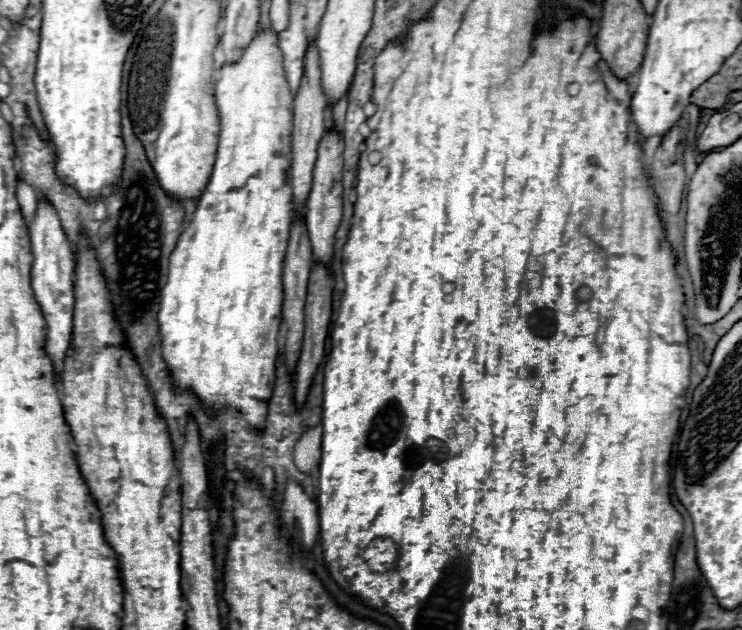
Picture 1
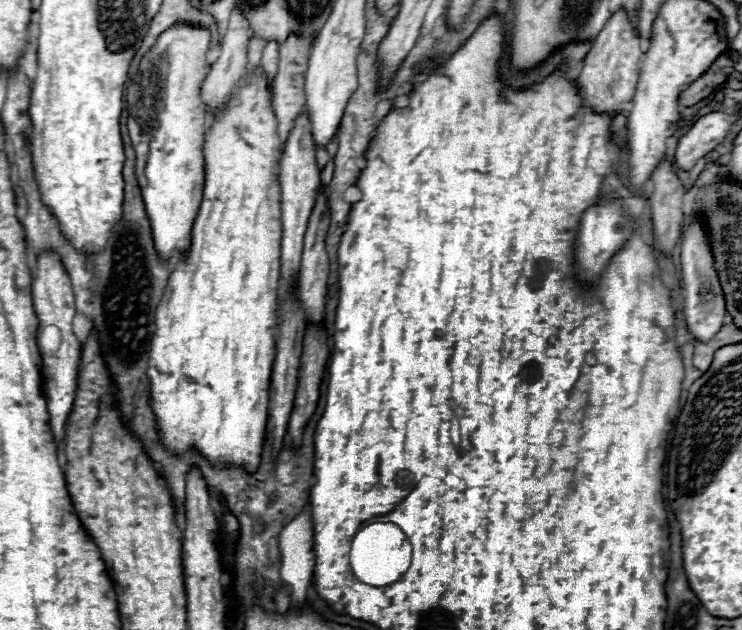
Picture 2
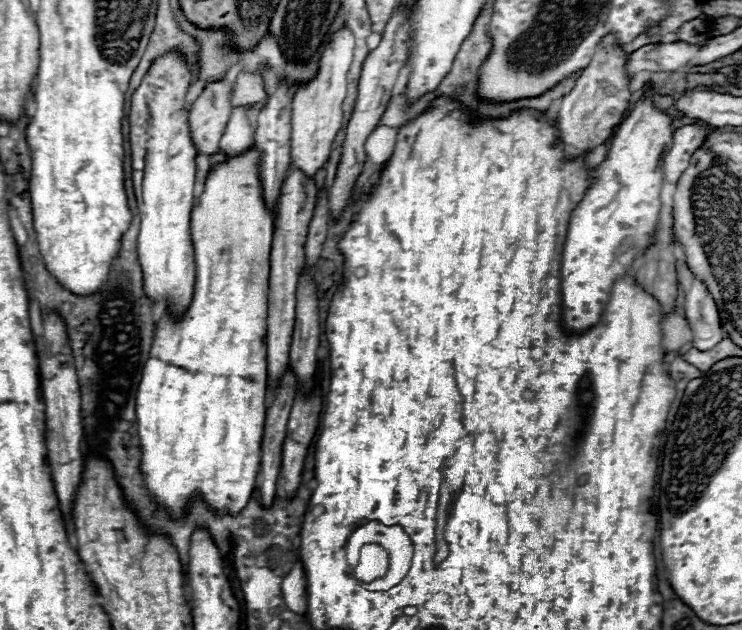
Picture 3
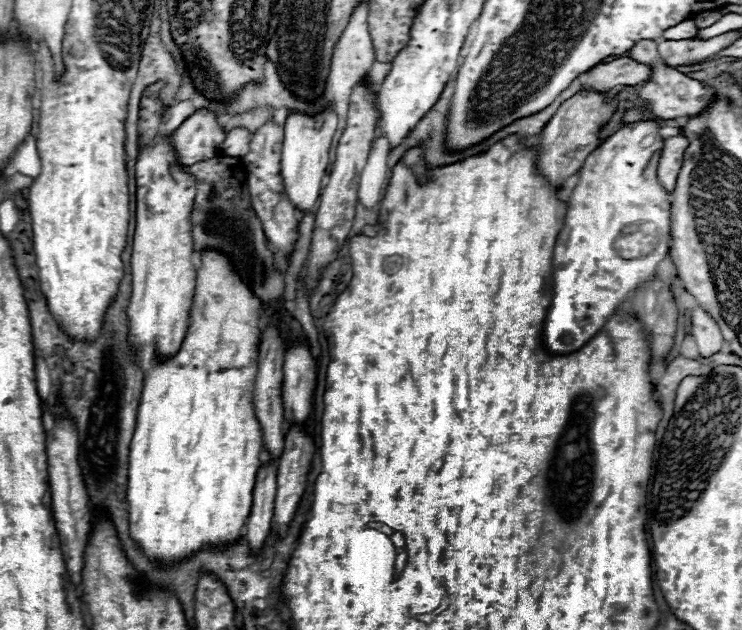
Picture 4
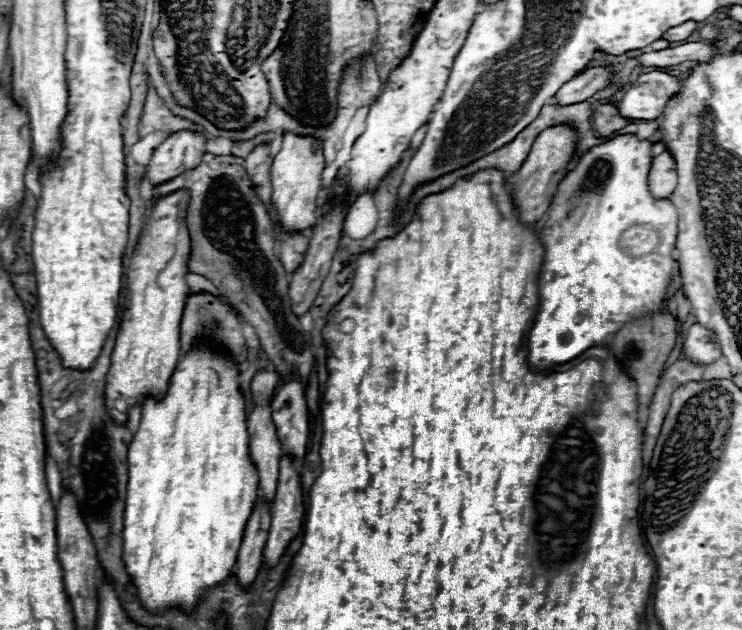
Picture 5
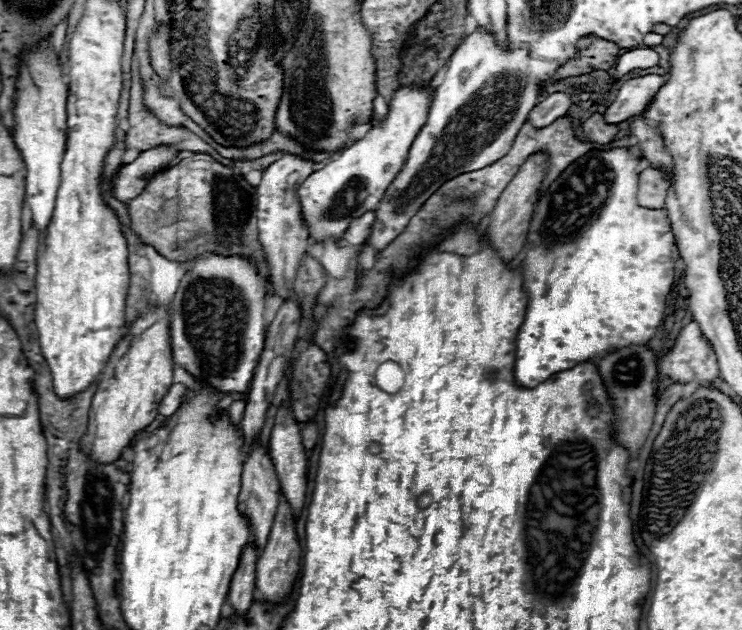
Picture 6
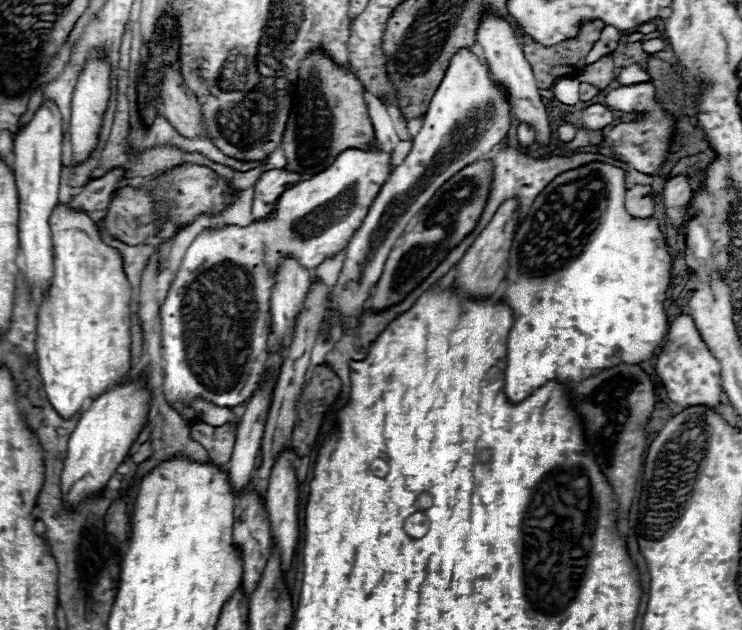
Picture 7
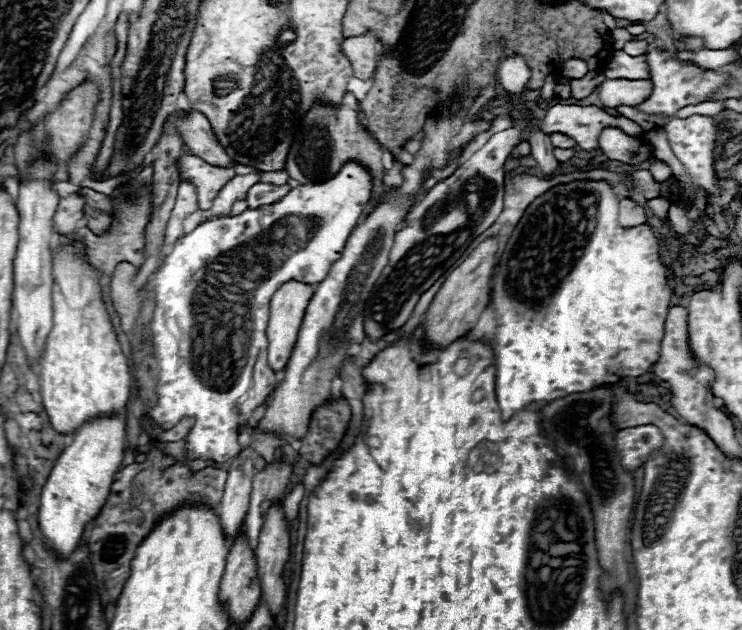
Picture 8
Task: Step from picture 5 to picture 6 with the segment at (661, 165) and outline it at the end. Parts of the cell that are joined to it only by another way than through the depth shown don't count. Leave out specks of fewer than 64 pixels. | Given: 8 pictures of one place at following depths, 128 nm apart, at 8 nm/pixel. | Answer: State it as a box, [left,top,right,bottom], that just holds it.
[638,166,670,208]

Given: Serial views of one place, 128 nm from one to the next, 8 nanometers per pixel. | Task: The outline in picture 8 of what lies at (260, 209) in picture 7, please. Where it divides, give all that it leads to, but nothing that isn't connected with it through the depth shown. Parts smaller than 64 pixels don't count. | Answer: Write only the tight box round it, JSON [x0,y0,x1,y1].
[246,184,292,208]

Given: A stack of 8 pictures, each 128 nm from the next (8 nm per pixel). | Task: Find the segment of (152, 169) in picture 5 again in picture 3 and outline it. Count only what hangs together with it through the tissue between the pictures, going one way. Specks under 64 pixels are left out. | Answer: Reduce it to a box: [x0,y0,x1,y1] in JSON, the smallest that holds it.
[190,78,234,154]

